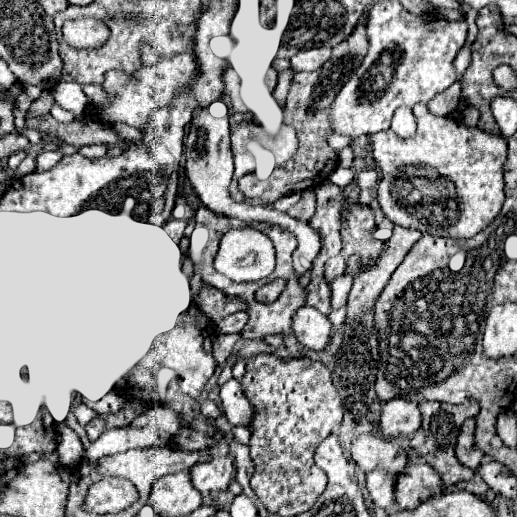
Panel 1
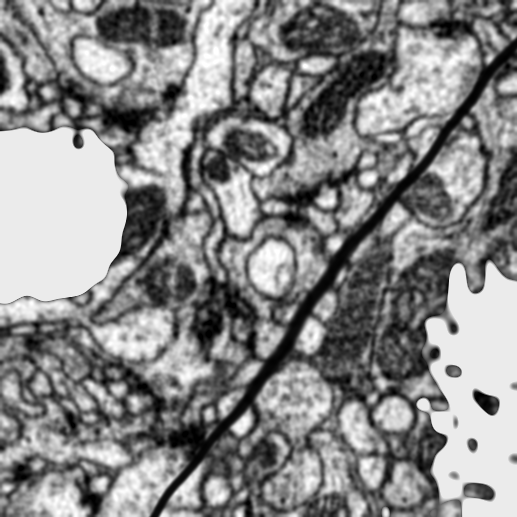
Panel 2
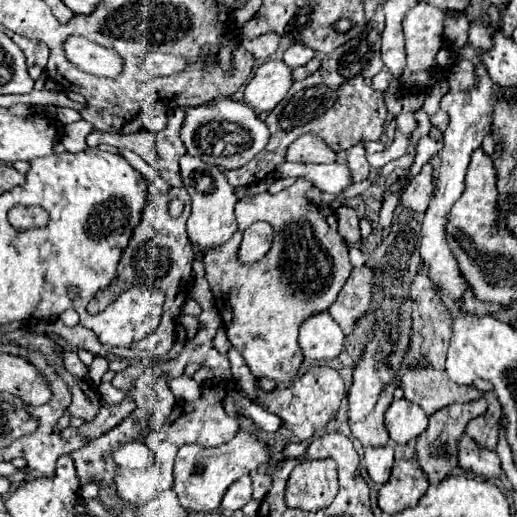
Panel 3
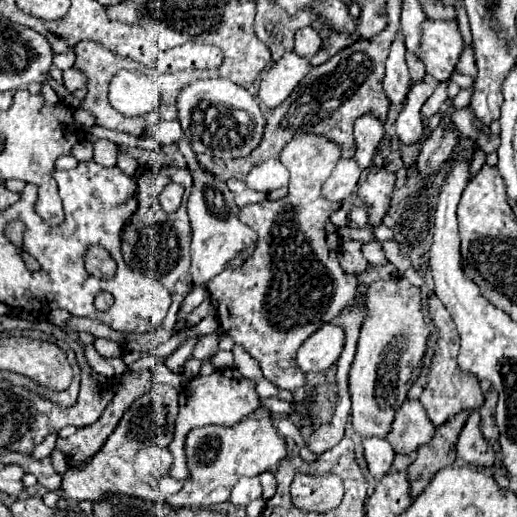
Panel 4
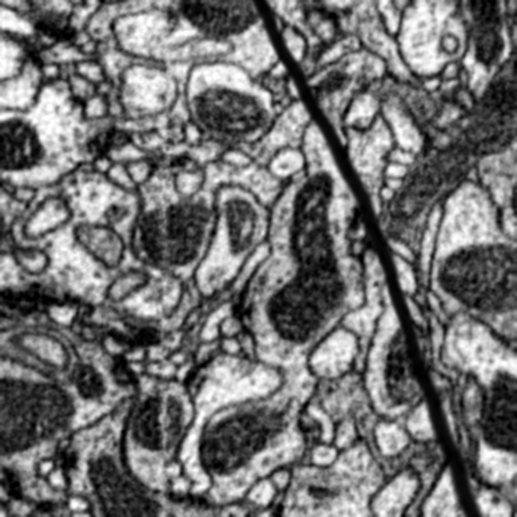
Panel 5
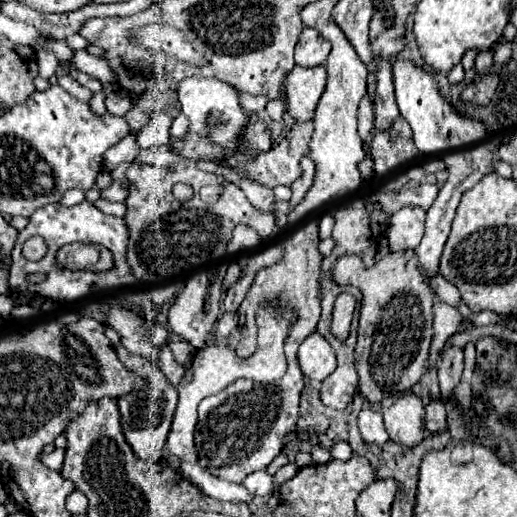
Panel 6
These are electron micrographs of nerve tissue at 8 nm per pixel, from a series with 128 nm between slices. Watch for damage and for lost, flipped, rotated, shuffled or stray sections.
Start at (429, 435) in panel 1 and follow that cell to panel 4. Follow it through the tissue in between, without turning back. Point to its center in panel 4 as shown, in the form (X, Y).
(432, 458)

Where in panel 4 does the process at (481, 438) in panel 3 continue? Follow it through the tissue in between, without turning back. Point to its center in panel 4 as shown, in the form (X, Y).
(489, 430)

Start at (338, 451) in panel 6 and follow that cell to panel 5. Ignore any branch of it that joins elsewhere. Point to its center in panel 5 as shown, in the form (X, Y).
(347, 434)

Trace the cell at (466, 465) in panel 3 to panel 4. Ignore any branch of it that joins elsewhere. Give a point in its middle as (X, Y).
(472, 447)

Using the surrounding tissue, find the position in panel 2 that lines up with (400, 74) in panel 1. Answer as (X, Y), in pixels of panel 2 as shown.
(415, 86)

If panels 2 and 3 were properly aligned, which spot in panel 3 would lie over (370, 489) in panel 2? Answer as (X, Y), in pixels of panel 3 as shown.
(379, 493)

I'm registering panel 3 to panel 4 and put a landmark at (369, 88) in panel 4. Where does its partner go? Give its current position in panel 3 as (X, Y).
(365, 85)

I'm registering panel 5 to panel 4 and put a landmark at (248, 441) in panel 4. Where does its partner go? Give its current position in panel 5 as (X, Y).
(256, 440)

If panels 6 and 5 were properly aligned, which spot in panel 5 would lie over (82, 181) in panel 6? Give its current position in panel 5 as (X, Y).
(91, 160)

